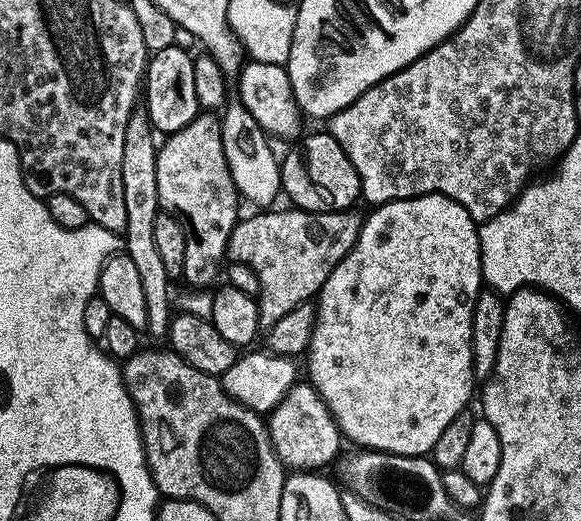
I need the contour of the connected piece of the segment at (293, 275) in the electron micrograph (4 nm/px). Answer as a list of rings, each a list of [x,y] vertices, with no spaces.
[[[269,209],[264,213],[253,213],[257,215],[251,216],[250,219],[242,218],[233,228],[227,252],[232,262],[245,263],[259,277],[260,326],[265,329],[274,327],[276,323],[283,321],[283,317],[287,317],[287,313],[306,306],[320,296],[331,273],[335,273],[338,265],[353,251],[363,226],[363,215],[360,215],[360,210],[357,209],[332,211],[326,215],[310,215],[307,211],[296,209],[277,210]]]

